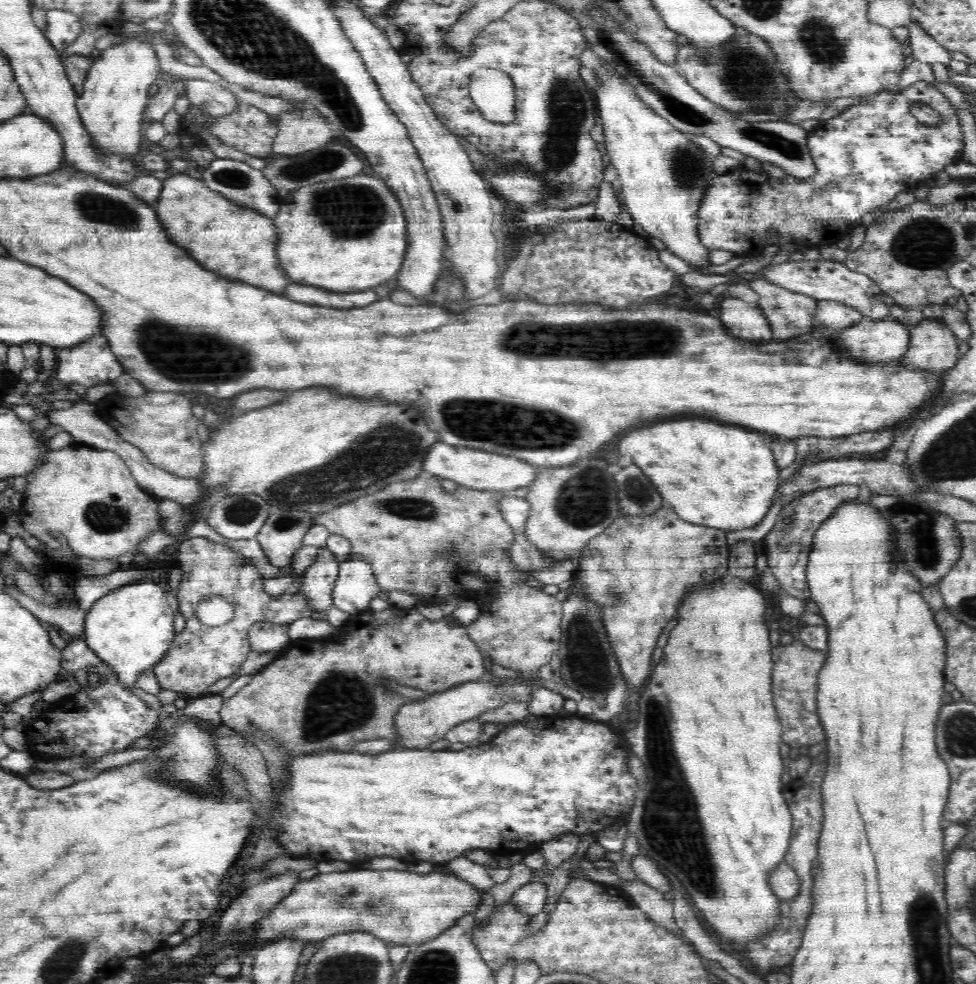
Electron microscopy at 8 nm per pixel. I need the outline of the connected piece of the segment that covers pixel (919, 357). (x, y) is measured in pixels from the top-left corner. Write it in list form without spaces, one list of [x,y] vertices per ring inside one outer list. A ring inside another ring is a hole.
[[[922,319],[911,331],[908,352],[900,360],[914,368],[954,368],[960,353],[958,338],[942,320]]]

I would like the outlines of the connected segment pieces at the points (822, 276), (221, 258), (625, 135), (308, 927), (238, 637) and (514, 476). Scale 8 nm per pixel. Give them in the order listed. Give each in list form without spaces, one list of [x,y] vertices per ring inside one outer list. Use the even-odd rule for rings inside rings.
[[[822,257],[817,260],[786,261],[780,264],[772,263],[772,266],[762,268],[762,279],[787,288],[788,290],[802,293],[817,301],[836,301],[858,309],[865,317],[882,320],[889,314],[888,306],[884,303],[884,293],[872,278],[853,272],[846,268],[845,262],[825,260]]]
[[[190,176],[166,178],[157,202],[156,216],[168,238],[206,270],[218,274],[220,279],[240,280],[276,294],[284,294],[290,286],[290,280],[286,280],[286,274],[278,268],[278,258],[274,256],[276,242],[272,218],[232,204],[218,192],[208,190],[202,180]]]
[[[603,66],[594,69],[598,75],[598,86],[594,88],[595,98],[598,99],[598,114],[602,119],[606,149],[611,164],[619,173],[617,185],[624,194],[624,203],[633,220],[642,226],[648,237],[658,238],[666,244],[672,254],[686,260],[694,268],[706,268],[708,262],[708,248],[701,243],[698,236],[698,211],[702,204],[704,193],[711,180],[718,174],[713,172],[714,156],[692,143],[691,136],[678,131],[666,119],[655,114],[635,95],[633,88],[613,70]]]
[[[364,870],[318,873],[314,877],[298,881],[289,896],[283,898],[265,917],[257,920],[252,948],[262,948],[278,939],[295,939],[295,942],[318,943],[329,936],[352,932],[367,932],[382,940],[388,947],[417,946],[433,939],[454,926],[459,919],[470,916],[482,902],[482,889],[452,874],[414,874],[408,870]]]
[[[192,537],[182,541],[178,550],[182,579],[176,596],[179,612],[186,619],[186,627],[175,636],[166,656],[154,665],[153,672],[161,689],[178,692],[187,698],[204,695],[220,679],[238,673],[250,652],[247,638],[254,624],[272,622],[288,627],[312,614],[312,601],[305,594],[287,592],[280,598],[266,594],[262,586],[264,578],[261,569],[227,544],[216,543],[205,537]],[[212,596],[221,596],[234,609],[234,617],[230,622],[214,628],[205,626],[197,617],[196,610],[200,602]]]
[[[442,442],[434,444],[429,452],[430,456],[426,456],[426,464],[422,464],[422,470],[438,478],[454,480],[455,483],[462,484],[462,486],[482,491],[513,493],[517,488],[528,488],[538,478],[538,470],[542,470],[535,464],[520,460],[518,457],[474,450],[473,448],[451,447]]]

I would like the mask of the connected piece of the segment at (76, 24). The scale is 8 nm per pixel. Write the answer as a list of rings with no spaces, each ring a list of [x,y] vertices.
[[[50,9],[46,14],[48,26],[43,32],[57,51],[64,52],[80,36],[84,26],[78,16],[67,10]]]

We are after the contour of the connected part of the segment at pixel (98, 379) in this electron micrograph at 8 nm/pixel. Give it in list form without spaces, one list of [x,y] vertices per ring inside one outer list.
[[[104,335],[87,337],[80,344],[60,350],[60,366],[54,372],[69,387],[78,383],[87,388],[114,383],[125,372]]]

